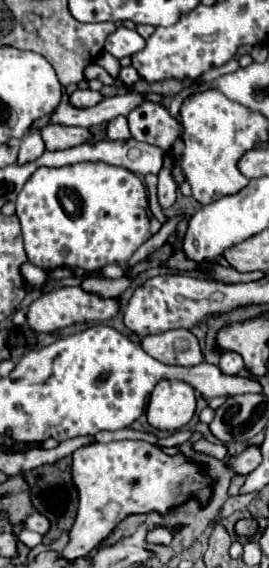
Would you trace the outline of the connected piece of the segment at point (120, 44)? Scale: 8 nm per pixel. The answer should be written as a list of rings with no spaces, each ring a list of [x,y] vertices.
[[[120,26],[114,34],[110,34],[106,38],[104,50],[120,60],[124,56],[132,56],[132,54],[140,52],[144,46],[146,46],[146,40],[136,30],[128,30],[128,28]]]

